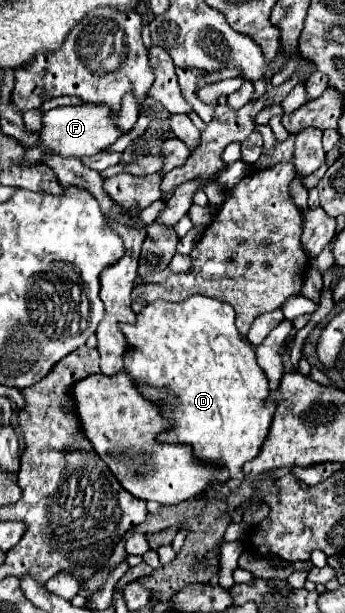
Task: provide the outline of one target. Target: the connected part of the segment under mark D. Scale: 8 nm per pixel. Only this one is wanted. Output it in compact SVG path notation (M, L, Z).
M196 294L182 302L156 300L148 304L136 318L136 324L120 324L120 330L132 346L132 350L124 356L126 372L140 384L146 396L164 404L164 414L170 418L170 422L174 422L172 430L160 436L162 442L184 440L184 444L194 448L194 456L198 460L228 468L230 480L212 486L206 492L210 500L222 500L244 480L242 466L258 454L274 416L274 406L268 402L268 380L254 360L254 348L240 340L234 324L234 308L210 296Z

